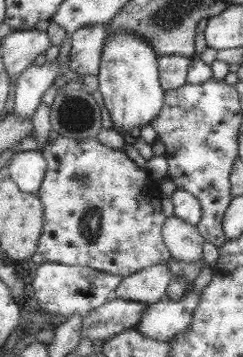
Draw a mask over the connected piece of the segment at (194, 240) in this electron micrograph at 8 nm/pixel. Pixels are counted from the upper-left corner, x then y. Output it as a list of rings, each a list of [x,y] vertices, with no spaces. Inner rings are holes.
[[[172,215],[167,218],[163,226],[163,235],[172,257],[178,262],[198,264],[203,258],[205,238],[201,235],[198,226]]]

